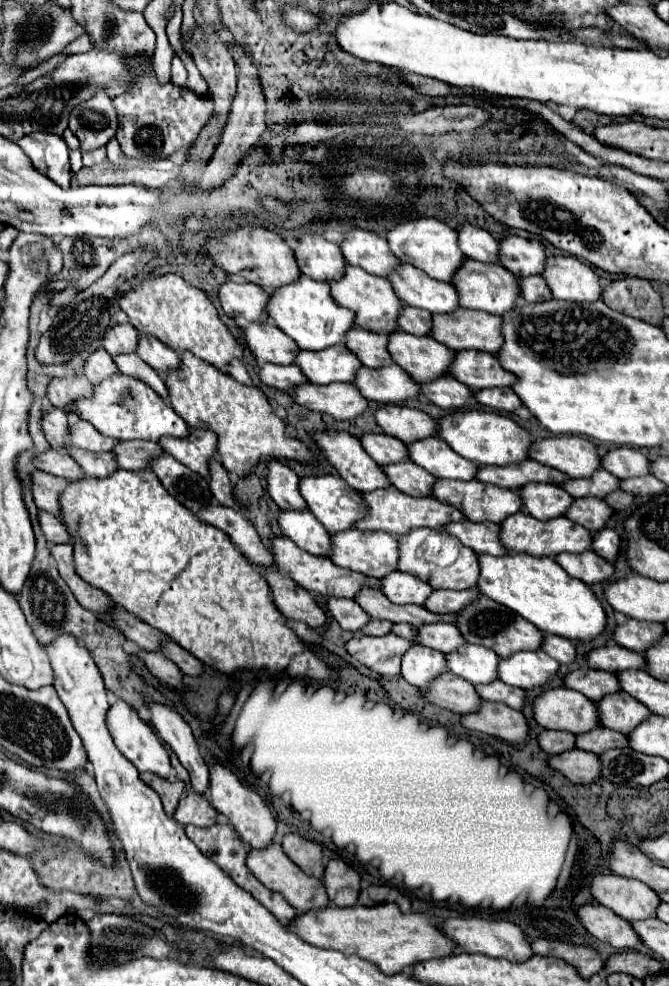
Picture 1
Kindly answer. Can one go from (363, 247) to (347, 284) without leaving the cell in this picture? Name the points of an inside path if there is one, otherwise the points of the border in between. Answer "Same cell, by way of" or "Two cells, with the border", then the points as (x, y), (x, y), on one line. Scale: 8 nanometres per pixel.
Two cells, with the border (347, 264), (361, 267), (362, 269), (364, 269), (364, 271), (372, 273), (372, 275), (386, 277)

